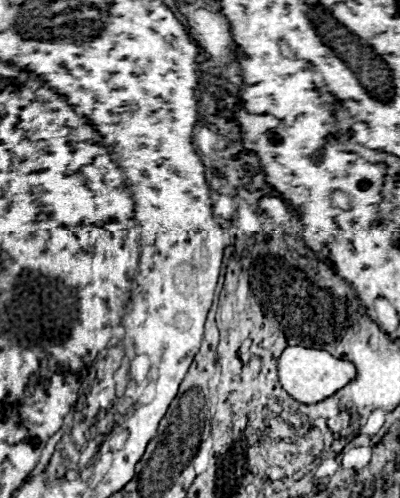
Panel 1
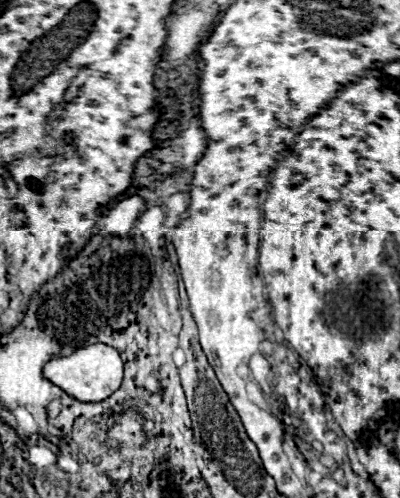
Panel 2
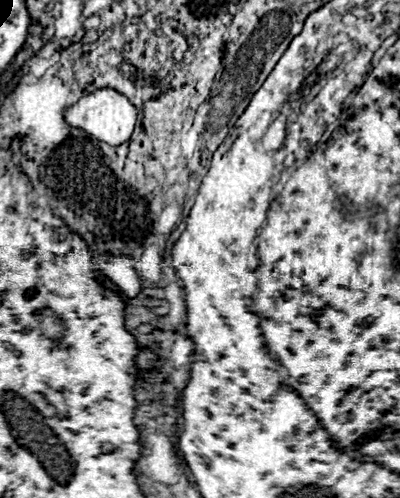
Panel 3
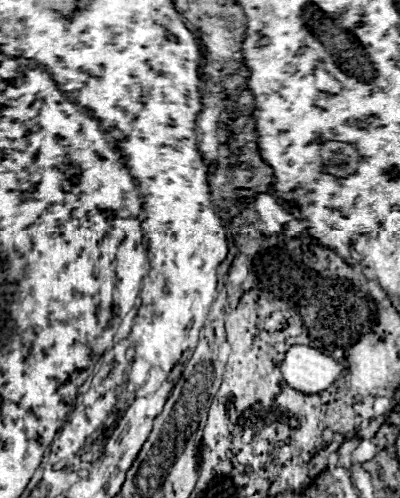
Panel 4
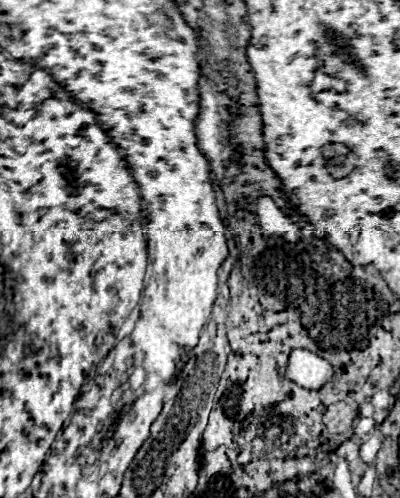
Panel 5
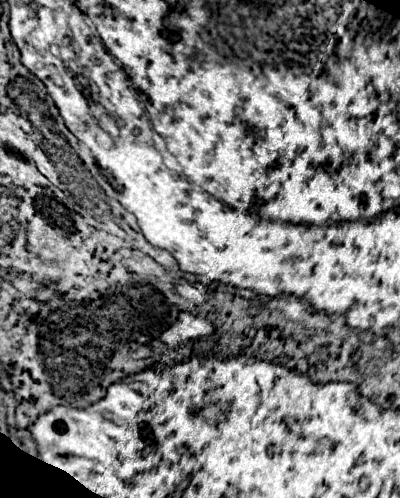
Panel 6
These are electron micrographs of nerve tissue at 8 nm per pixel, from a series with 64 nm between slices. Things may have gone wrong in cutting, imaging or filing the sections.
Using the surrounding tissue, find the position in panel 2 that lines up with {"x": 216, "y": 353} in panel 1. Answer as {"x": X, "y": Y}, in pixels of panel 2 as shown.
{"x": 183, "y": 353}

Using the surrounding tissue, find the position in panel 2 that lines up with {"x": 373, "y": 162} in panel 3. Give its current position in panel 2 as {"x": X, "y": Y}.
{"x": 361, "y": 355}

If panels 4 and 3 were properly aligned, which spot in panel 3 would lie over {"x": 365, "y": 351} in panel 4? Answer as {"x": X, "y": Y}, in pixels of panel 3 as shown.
{"x": 47, "y": 129}

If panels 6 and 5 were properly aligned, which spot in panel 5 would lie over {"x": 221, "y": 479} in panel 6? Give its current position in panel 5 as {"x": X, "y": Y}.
{"x": 394, "y": 123}

